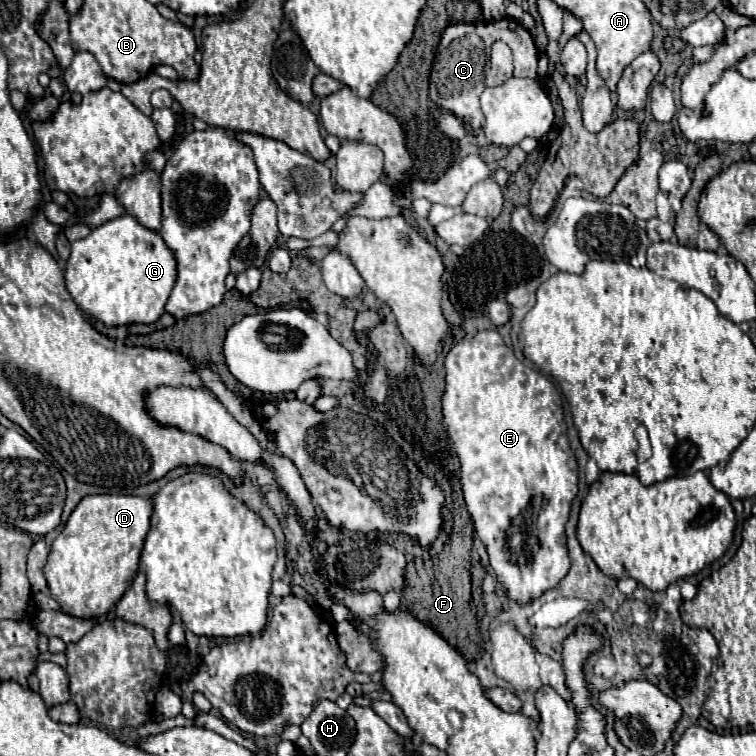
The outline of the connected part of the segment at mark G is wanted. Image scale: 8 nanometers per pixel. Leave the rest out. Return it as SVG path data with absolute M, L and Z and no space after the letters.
M124 214L94 228L86 238L72 242L72 252L66 262L64 278L74 302L106 326L122 326L134 322L152 324L164 314L164 304L174 288L176 258L156 230L146 228L134 216Z

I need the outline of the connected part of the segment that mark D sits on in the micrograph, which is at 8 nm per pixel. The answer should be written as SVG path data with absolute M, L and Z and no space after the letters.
M90 494L78 502L54 540L44 568L50 594L64 612L80 618L98 618L114 608L138 570L150 516L152 498L142 496Z

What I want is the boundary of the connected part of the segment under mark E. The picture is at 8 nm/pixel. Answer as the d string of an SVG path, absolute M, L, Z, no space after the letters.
M482 330L454 344L446 354L444 368L446 392L442 396L442 412L462 466L460 482L468 514L506 596L518 604L530 604L546 590L556 588L570 568L568 548L560 538L566 530L572 500L578 494L578 464L568 436L564 436L562 398L556 386L538 370L524 366L494 330Z

